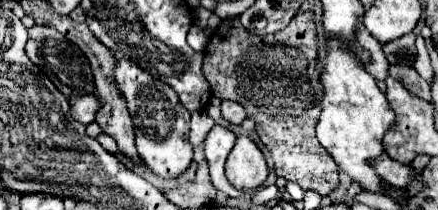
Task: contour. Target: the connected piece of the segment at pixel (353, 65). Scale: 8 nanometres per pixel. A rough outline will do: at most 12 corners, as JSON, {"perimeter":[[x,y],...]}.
{"perimeter":[[327,37],[317,139],[365,191],[393,111]]}

